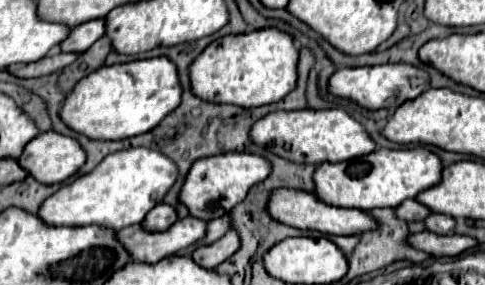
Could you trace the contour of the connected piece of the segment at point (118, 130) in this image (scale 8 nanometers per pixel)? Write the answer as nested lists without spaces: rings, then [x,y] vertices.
[[[169,57],[129,61],[101,67],[81,79],[61,107],[61,119],[89,139],[127,139],[151,131],[181,103],[181,83],[177,65]]]

